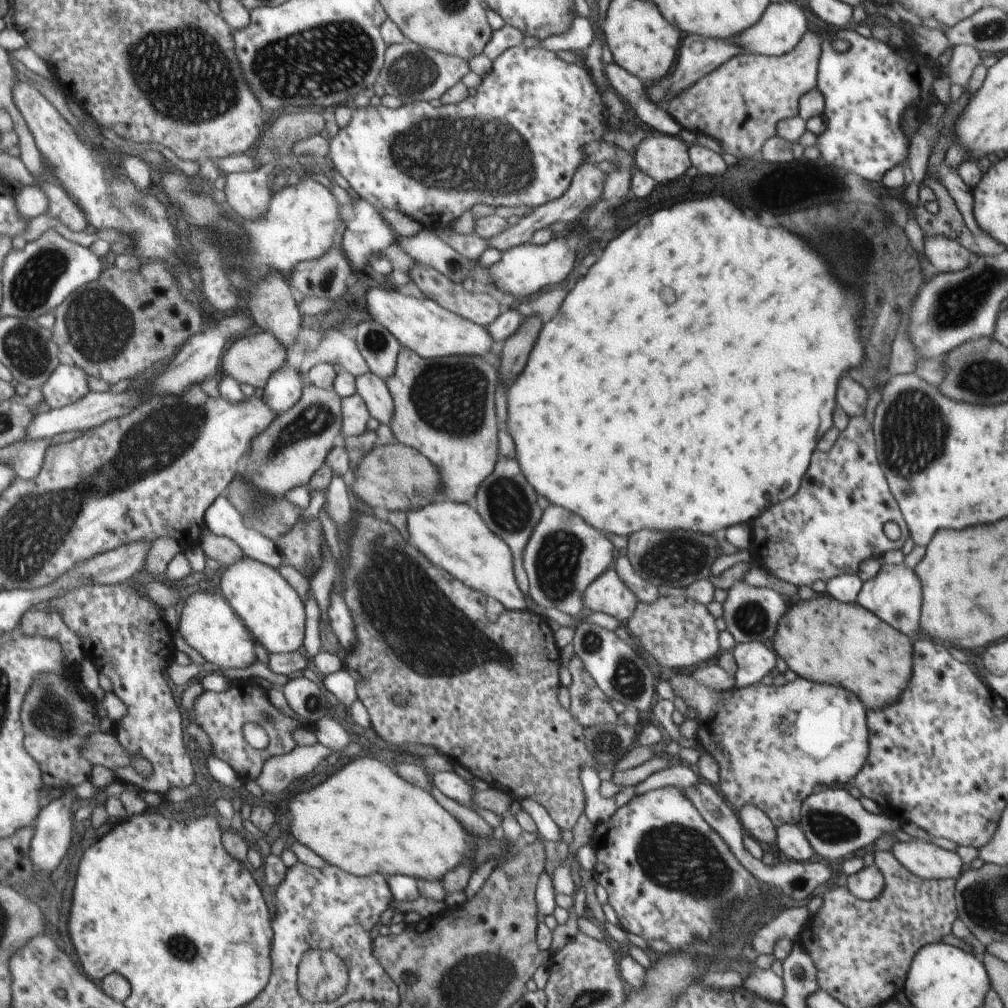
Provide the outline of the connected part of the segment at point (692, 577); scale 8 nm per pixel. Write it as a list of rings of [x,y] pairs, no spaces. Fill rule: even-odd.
[[[644,530],[644,534],[632,534],[625,549],[626,557],[636,574],[657,588],[668,586],[672,591],[684,590],[696,580],[710,578],[714,560],[723,554],[720,543],[712,534],[692,530],[678,530],[672,534]]]

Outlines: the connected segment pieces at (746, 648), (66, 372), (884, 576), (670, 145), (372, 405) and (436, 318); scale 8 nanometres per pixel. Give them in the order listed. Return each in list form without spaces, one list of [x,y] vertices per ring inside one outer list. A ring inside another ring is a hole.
[[[758,641],[736,644],[732,652],[737,662],[736,682],[733,688],[744,688],[760,682],[776,667],[774,651]]]
[[[61,364],[60,368],[56,370],[50,380],[43,386],[45,400],[49,403],[52,409],[62,409],[67,406],[76,404],[76,402],[83,401],[92,391],[88,383],[88,376],[90,374],[80,366]]]
[[[902,564],[881,565],[878,574],[870,580],[863,582],[856,602],[864,606],[866,610],[872,610],[878,618],[883,619],[890,626],[900,630],[902,634],[920,635],[918,624],[920,624],[920,604],[922,604],[922,590],[920,590],[920,578],[912,568]]]
[[[650,134],[636,146],[633,157],[636,167],[658,182],[676,180],[690,168],[688,148],[677,135]]]
[[[369,372],[358,376],[355,380],[357,393],[366,403],[371,417],[380,425],[390,426],[394,416],[394,404],[384,380],[378,380],[378,376]]]
[[[384,287],[372,288],[366,294],[368,314],[376,323],[380,323],[404,348],[410,348],[428,358],[428,356],[486,356],[492,348],[492,336],[487,328],[472,322],[439,302],[428,300],[424,296],[412,296],[408,288]]]

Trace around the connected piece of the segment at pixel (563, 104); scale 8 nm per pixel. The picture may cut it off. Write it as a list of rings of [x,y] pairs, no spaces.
[[[518,45],[515,47],[510,47],[508,50],[504,50],[502,54],[500,54],[500,59],[497,63],[495,63],[493,69],[490,71],[490,74],[487,74],[484,77],[482,83],[476,88],[476,94],[474,96],[470,95],[466,97],[462,102],[456,104],[449,105],[441,105],[441,106],[432,106],[429,102],[420,102],[418,104],[408,104],[408,106],[399,106],[394,110],[394,108],[386,108],[386,106],[366,106],[366,108],[352,108],[352,119],[346,128],[339,131],[338,135],[333,138],[333,141],[330,145],[329,156],[331,157],[333,163],[337,167],[337,170],[343,175],[345,179],[349,182],[350,186],[365,201],[372,203],[372,206],[376,207],[376,210],[398,210],[398,212],[402,212],[402,214],[406,214],[406,216],[412,217],[421,223],[424,228],[434,228],[434,230],[440,230],[442,228],[450,227],[454,220],[460,218],[462,214],[471,209],[474,205],[479,204],[487,204],[488,206],[492,206],[492,208],[498,207],[520,207],[523,205],[530,206],[532,208],[538,208],[539,206],[544,206],[544,204],[548,204],[553,200],[559,199],[562,194],[568,190],[568,186],[570,186],[570,182],[572,182],[572,176],[574,176],[574,172],[578,170],[578,166],[582,164],[582,160],[586,161],[586,154],[584,154],[584,146],[586,144],[592,144],[592,142],[602,142],[604,139],[602,138],[602,132],[606,131],[606,108],[602,106],[602,100],[600,100],[600,94],[596,92],[596,88],[594,88],[594,84],[592,84],[592,78],[590,78],[590,74],[586,72],[586,68],[581,65],[577,65],[576,63],[566,62],[561,60],[556,56],[555,51],[544,50],[544,48],[531,47],[526,48],[526,46]]]

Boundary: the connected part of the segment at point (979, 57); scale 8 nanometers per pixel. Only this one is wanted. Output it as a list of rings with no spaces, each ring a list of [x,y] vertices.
[[[954,45],[950,62],[948,62],[948,75],[951,84],[960,84],[966,87],[972,73],[978,64],[982,63],[984,55],[970,45]]]

